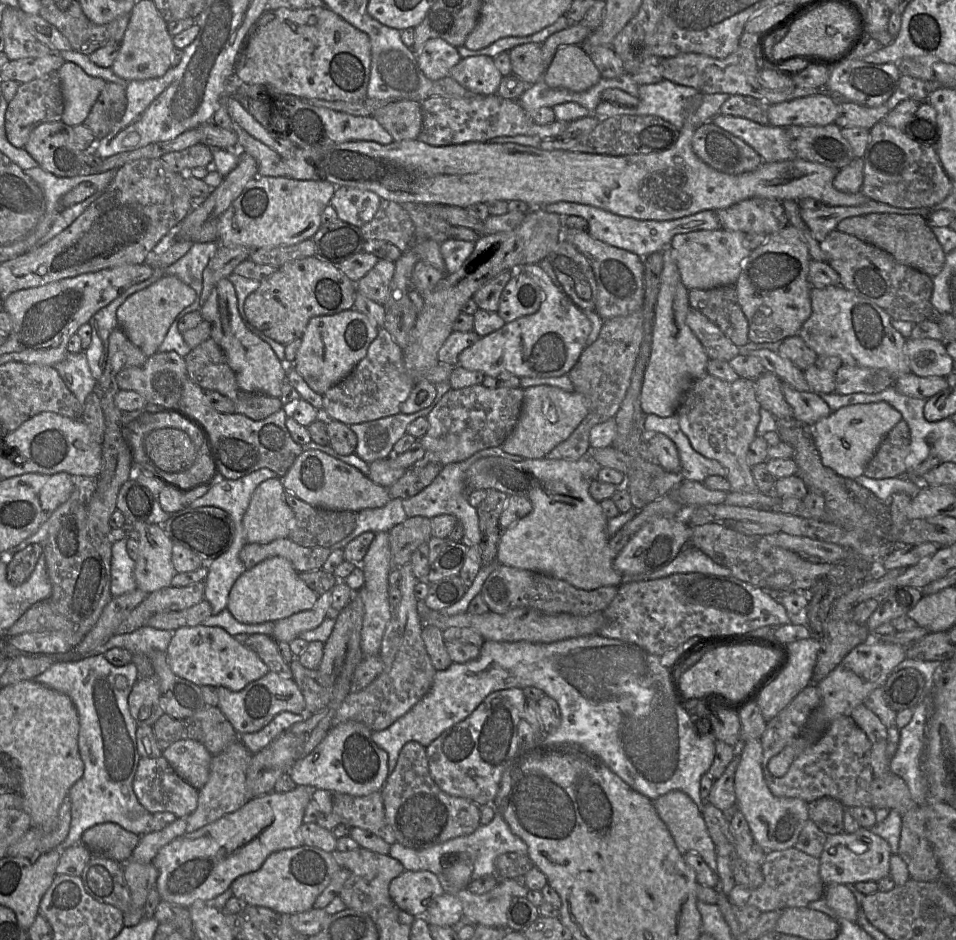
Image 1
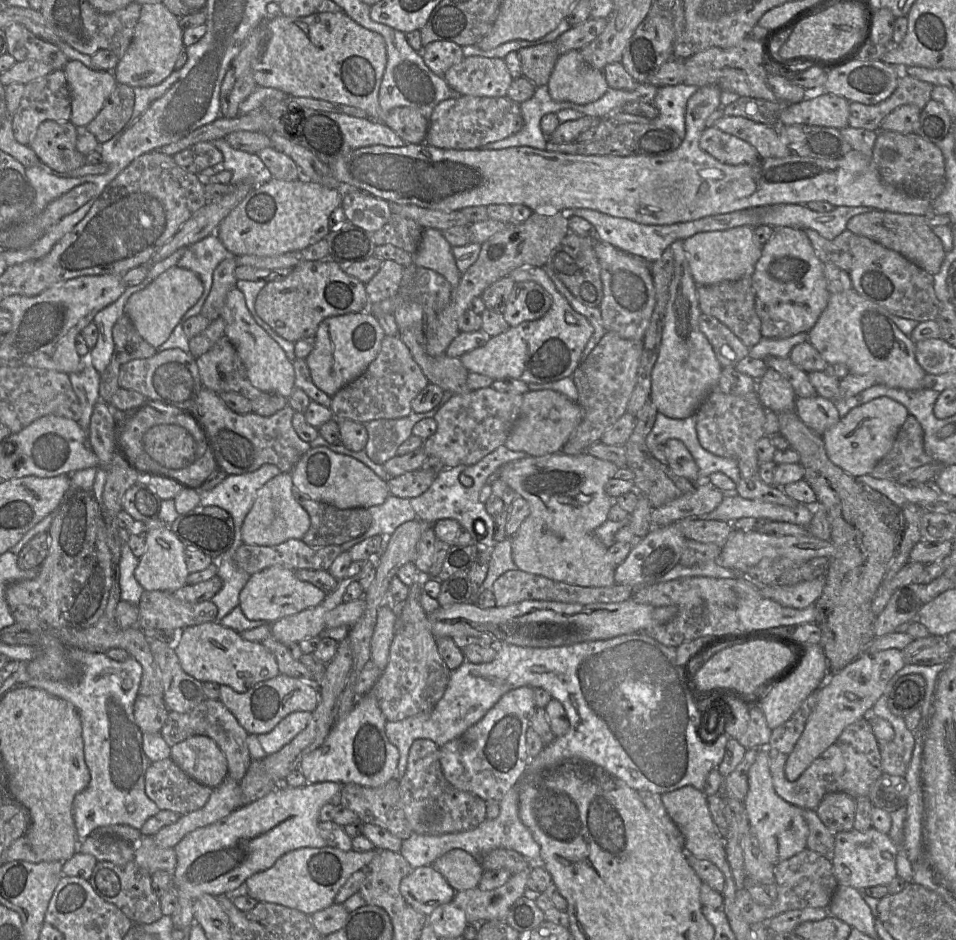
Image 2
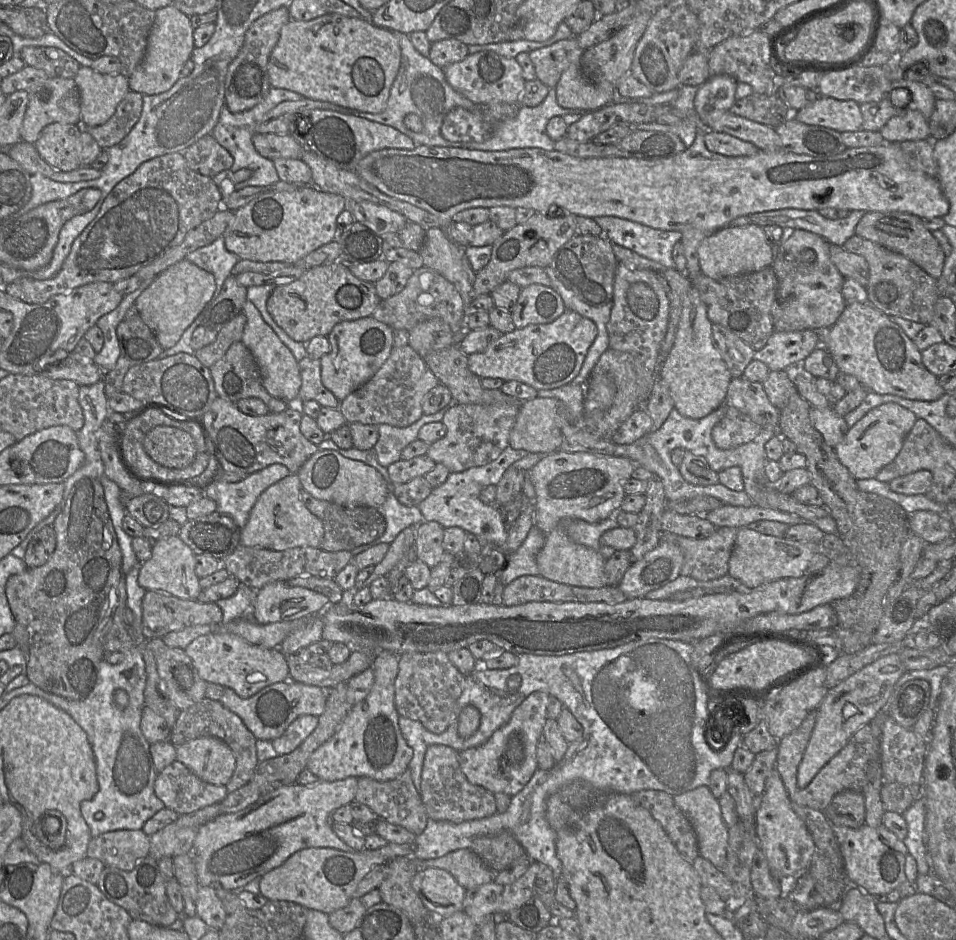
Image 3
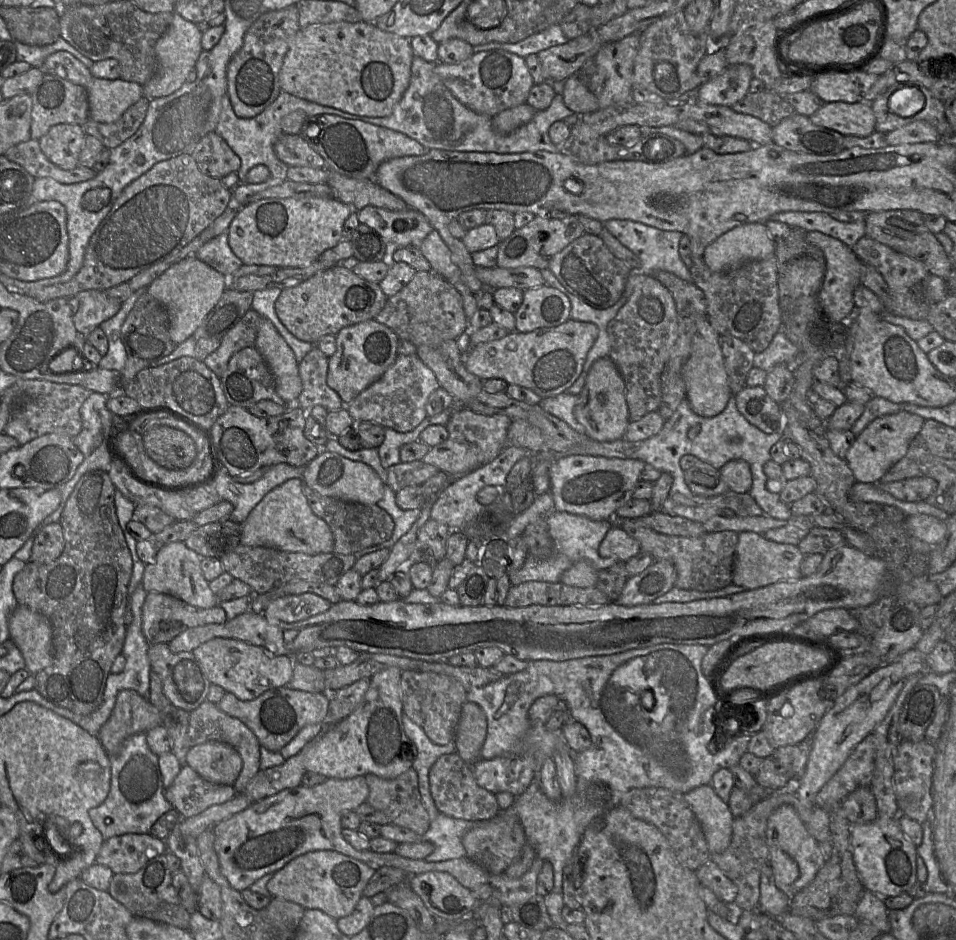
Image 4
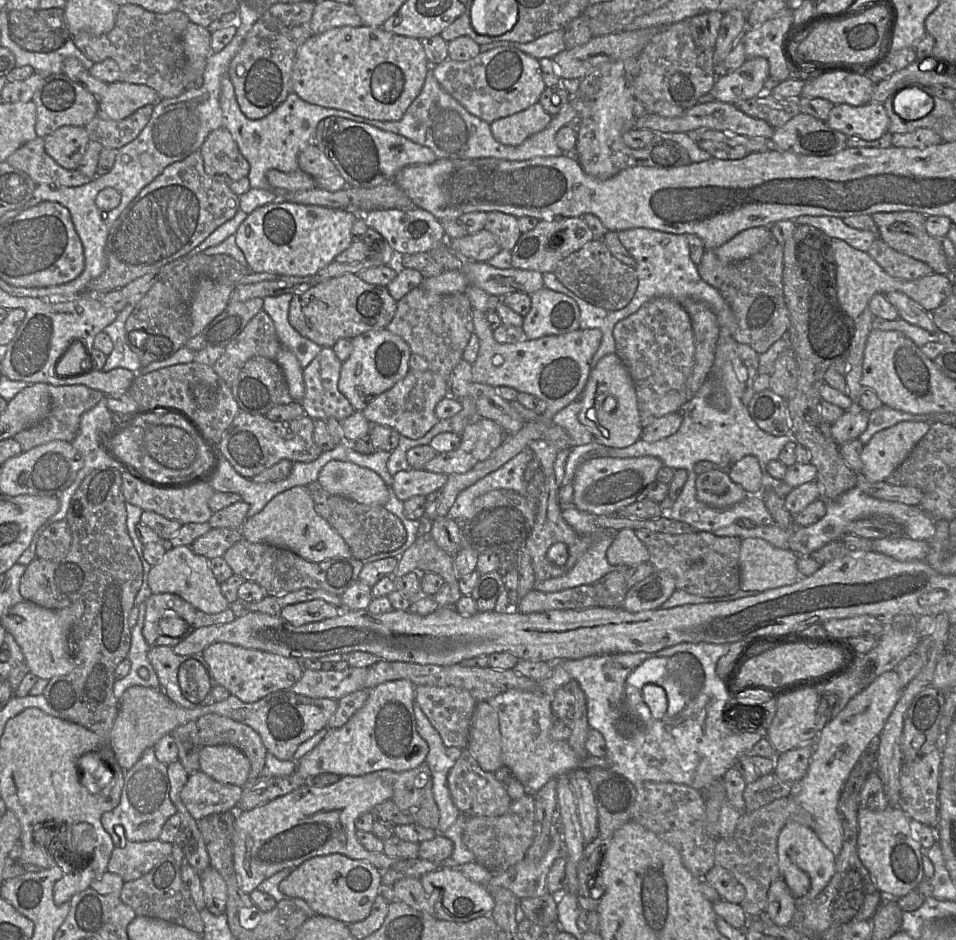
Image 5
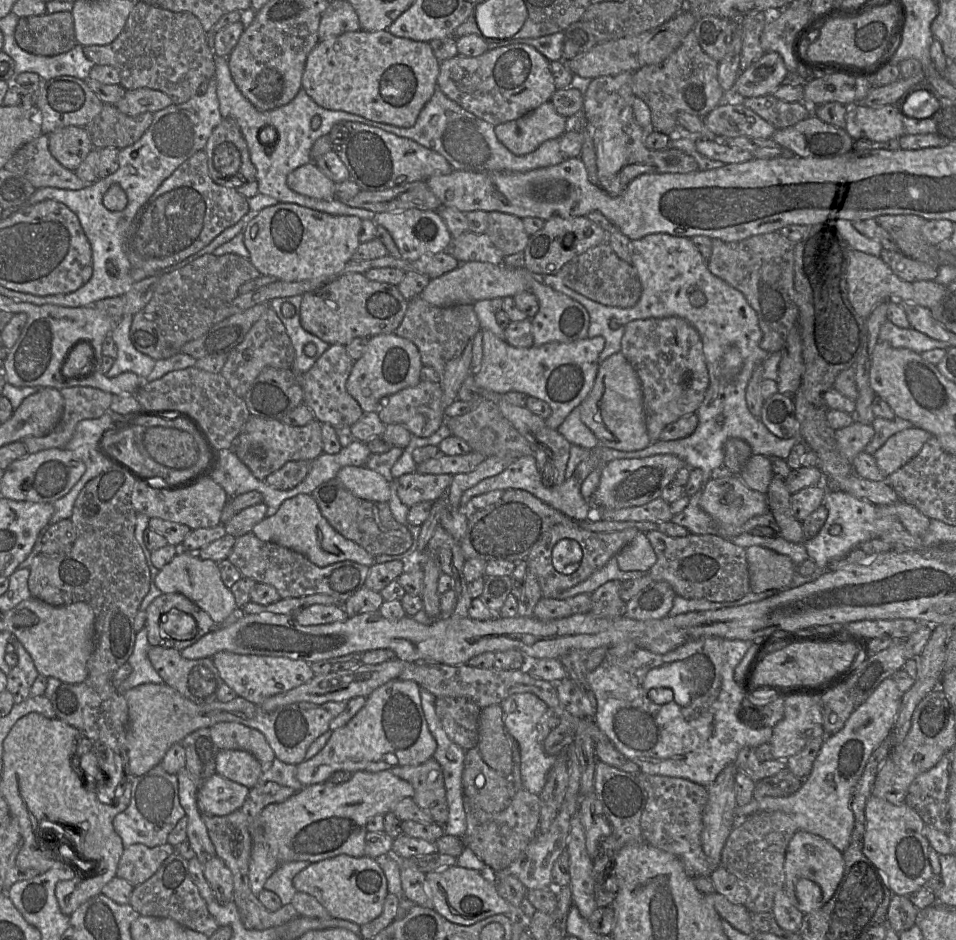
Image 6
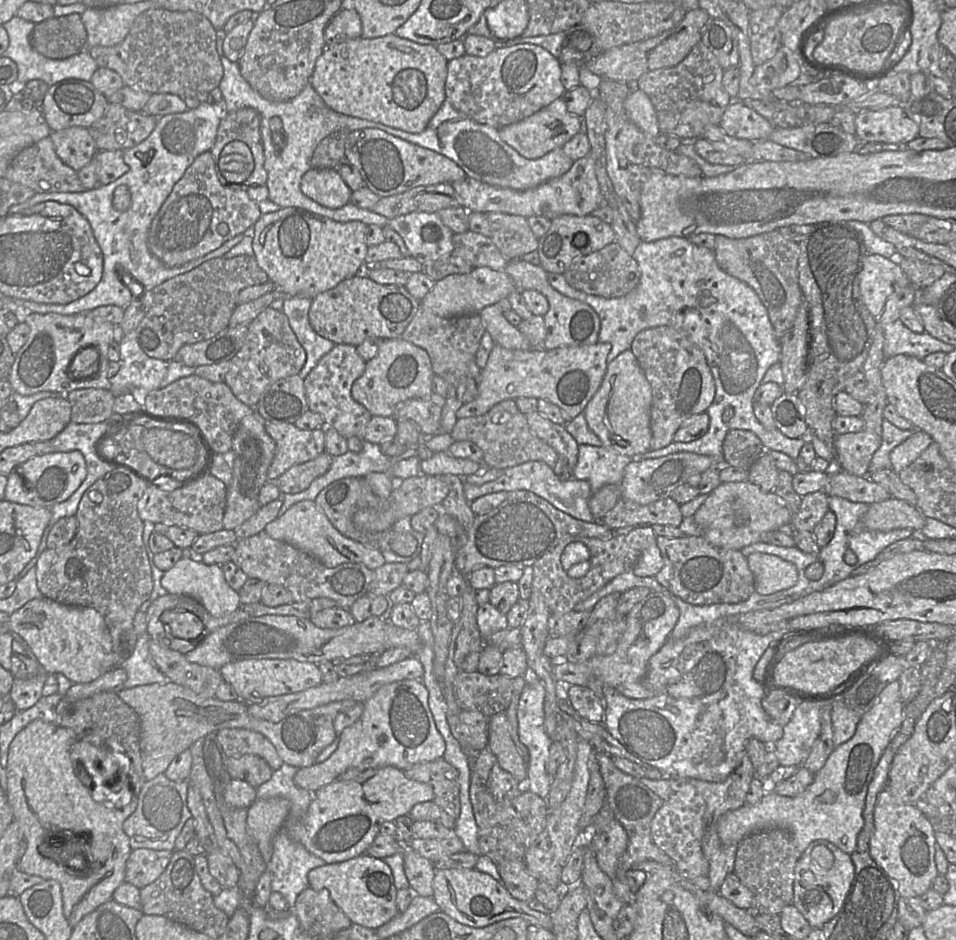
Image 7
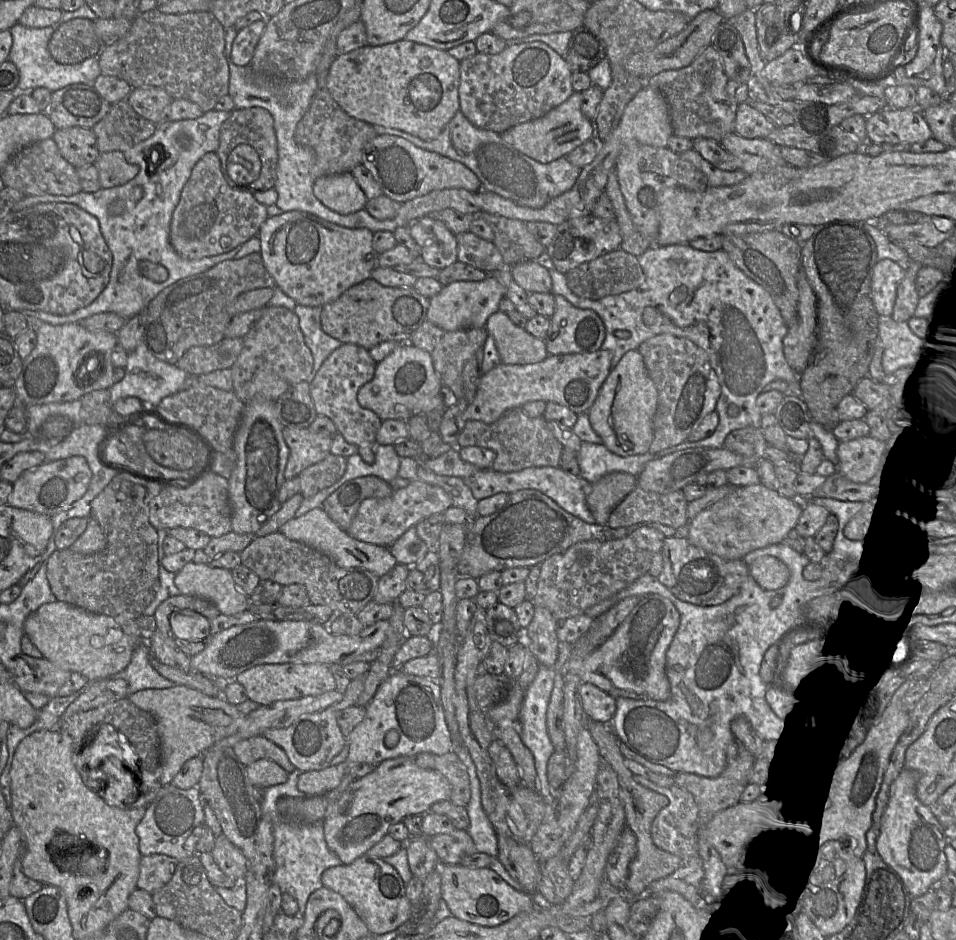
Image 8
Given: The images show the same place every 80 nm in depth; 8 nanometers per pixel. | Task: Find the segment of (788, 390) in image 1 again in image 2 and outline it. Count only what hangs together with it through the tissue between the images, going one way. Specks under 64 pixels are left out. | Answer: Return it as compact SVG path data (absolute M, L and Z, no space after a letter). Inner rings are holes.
M819 395L808 398L797 397L794 411L806 426L820 435L836 425L841 418L833 401Z

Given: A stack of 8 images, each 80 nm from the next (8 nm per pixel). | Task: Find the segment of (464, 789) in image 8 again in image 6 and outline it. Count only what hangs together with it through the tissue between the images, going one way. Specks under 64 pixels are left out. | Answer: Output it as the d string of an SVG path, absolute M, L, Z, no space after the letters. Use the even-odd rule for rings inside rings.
M430 759L419 765L394 767L390 771L413 786L412 800L431 815L433 823L444 826L448 820L448 805L440 764Z

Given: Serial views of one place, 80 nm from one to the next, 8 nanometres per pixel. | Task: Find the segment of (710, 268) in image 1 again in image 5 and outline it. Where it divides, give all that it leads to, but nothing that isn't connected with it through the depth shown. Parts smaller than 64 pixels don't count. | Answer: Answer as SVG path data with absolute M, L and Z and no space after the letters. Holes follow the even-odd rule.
M769 227L749 228L739 232L714 251L721 262L730 263L757 253L773 240Z

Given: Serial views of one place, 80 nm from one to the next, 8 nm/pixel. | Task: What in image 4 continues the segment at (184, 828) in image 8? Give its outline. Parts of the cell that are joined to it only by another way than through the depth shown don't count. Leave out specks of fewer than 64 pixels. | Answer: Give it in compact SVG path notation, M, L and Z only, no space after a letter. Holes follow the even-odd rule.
M145 733L134 734L125 740L120 752L111 756L110 771L107 798L101 805L89 810L94 826L104 840L127 833L150 834L153 824L173 807L165 798L158 756L151 751Z

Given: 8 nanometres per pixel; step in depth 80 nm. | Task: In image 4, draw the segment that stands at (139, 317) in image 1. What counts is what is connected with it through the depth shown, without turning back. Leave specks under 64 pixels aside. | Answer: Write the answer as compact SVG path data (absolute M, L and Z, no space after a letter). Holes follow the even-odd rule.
M190 256L174 264L156 278L147 287L146 292L167 311L169 335L178 345L195 333L227 287L228 281L224 275L196 257Z

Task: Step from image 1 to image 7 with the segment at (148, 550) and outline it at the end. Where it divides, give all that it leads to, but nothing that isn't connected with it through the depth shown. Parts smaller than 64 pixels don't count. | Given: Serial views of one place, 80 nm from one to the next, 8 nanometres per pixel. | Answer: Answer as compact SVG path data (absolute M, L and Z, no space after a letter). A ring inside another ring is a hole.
M183 556L171 569L164 572L161 585L168 594L187 595L194 598L216 618L229 615L241 606L238 592L227 584L220 565L205 564L200 556L197 559Z

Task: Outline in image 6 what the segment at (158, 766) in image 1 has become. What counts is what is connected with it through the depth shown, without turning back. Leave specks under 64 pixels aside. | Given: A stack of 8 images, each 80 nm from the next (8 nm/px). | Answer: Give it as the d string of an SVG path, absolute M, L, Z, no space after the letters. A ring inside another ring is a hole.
M216 773L198 788L197 805L203 815L229 815L240 810L249 791L246 786Z

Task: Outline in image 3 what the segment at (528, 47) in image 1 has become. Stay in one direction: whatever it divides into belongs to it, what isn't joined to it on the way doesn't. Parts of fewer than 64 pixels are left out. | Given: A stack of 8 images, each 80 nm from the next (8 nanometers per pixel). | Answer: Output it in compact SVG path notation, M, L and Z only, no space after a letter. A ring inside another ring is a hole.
M575 37L529 52L537 79L555 88L563 71L571 64L580 64L584 53Z

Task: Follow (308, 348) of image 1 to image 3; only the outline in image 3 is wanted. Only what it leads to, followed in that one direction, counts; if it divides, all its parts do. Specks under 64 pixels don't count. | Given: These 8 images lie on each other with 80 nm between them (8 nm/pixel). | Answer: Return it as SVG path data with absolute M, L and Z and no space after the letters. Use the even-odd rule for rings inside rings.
M371 316L340 322L334 326L327 338L330 351L319 359L321 381L339 402L377 373L388 359L394 346L393 329Z

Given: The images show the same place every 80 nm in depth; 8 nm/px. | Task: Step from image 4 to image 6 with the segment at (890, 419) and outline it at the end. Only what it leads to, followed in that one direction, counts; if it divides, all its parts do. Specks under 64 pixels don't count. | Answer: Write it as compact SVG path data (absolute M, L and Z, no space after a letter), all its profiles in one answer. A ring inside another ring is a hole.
M914 426L891 436L873 454L880 472L888 478L913 459L929 438L927 431Z

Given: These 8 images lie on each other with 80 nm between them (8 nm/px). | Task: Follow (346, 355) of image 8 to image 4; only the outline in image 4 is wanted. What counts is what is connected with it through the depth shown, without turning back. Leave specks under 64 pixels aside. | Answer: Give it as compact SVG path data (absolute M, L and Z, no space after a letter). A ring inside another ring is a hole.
M314 347L298 363L302 380L302 392L296 405L307 414L314 406L322 406L328 412L344 408L340 396L327 385L329 357Z

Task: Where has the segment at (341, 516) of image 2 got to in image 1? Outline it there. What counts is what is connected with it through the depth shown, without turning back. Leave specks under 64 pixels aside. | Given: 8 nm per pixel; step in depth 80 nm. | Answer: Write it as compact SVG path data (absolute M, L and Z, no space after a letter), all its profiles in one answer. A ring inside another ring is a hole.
M285 491L285 499L294 513L288 539L303 547L329 548L353 532L358 512L333 511L311 506Z

